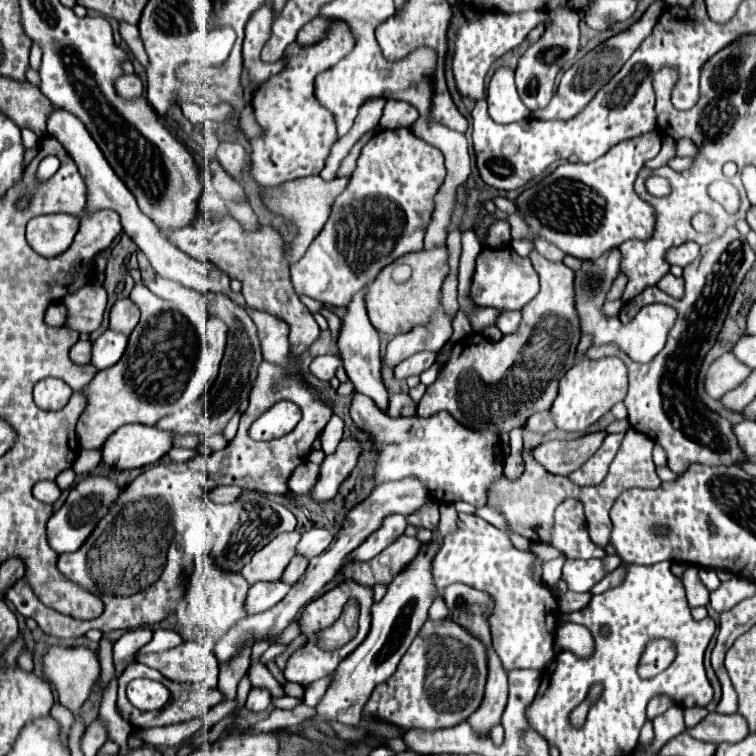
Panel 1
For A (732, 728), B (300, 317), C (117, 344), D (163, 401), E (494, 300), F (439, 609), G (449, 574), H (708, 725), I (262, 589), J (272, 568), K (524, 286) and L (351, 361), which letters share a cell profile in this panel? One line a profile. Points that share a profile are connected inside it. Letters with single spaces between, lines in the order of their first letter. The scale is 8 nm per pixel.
A H
B
C
D
E K
F
G
I
J
L

